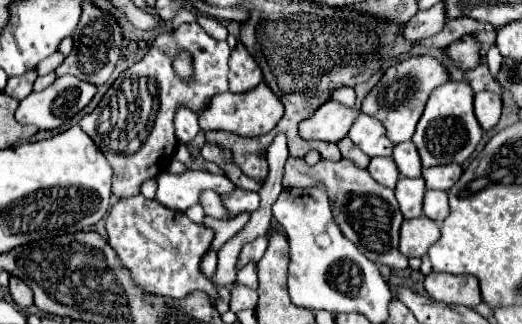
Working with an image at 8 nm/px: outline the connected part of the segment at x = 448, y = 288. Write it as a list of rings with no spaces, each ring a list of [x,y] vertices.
[[[431,272],[425,278],[425,290],[433,300],[445,304],[461,304],[475,308],[481,302],[481,292],[475,276]]]

